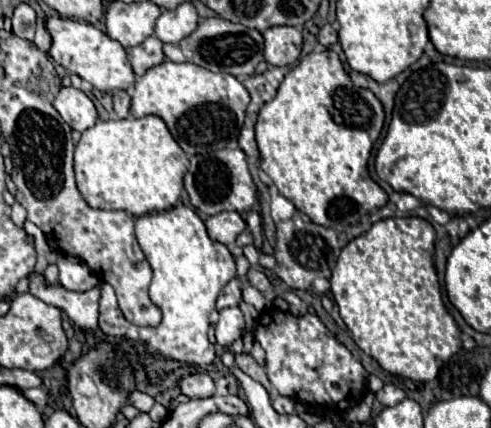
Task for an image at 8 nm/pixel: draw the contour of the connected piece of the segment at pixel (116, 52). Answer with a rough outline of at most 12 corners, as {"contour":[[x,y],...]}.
{"contour":[[49,16],[49,56],[101,92],[135,84],[119,42]]}

